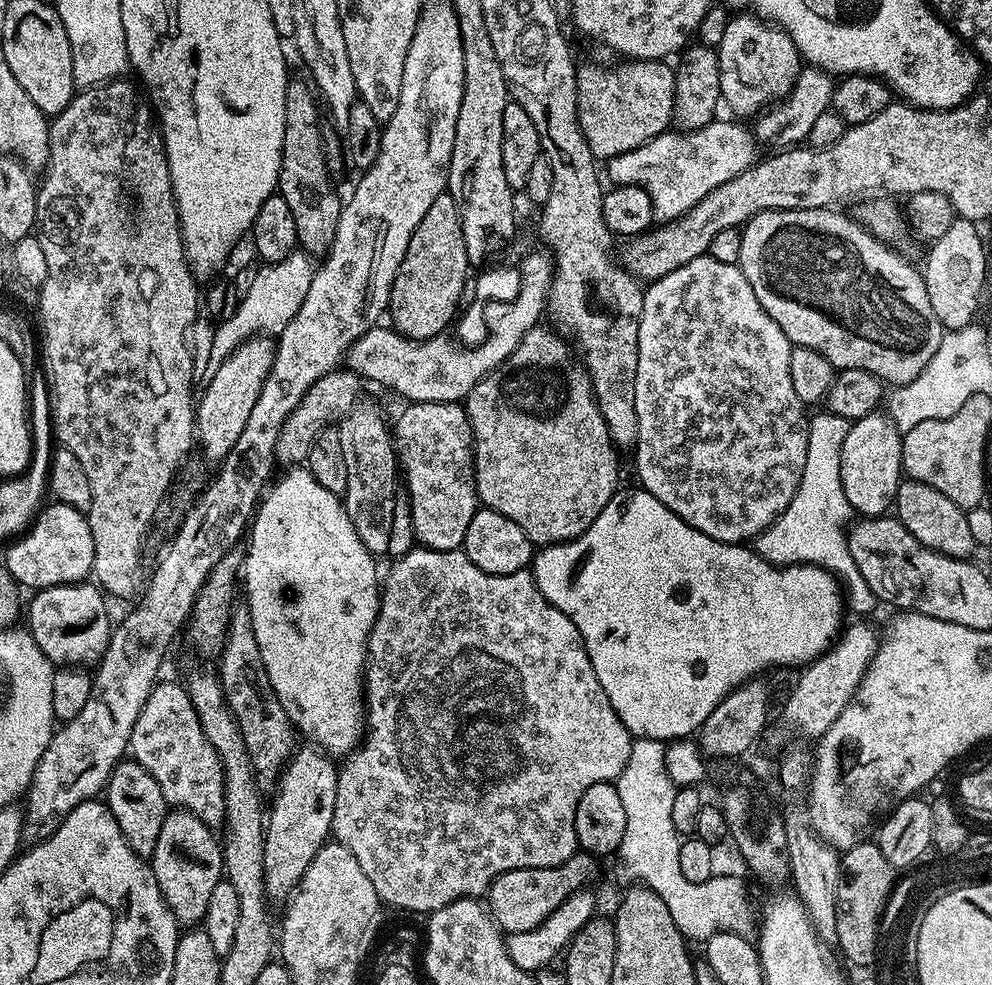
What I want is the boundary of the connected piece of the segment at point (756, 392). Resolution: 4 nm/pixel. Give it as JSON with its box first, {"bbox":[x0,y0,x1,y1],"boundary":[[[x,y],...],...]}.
{"bbox":[634,254,809,544],"boundary":[[[707,254],[694,258],[694,262],[686,262],[686,266],[678,266],[678,270],[670,270],[662,278],[651,281],[644,288],[642,314],[638,322],[638,374],[634,378],[634,410],[638,414],[638,432],[634,445],[636,452],[636,476],[639,487],[645,488],[662,506],[666,506],[678,518],[682,518],[694,530],[702,530],[710,538],[727,544],[744,544],[755,541],[769,528],[790,506],[794,494],[798,490],[798,482],[802,482],[802,470],[806,470],[806,442],[808,441],[809,417],[804,416],[806,405],[794,394],[794,386],[790,382],[790,354],[793,344],[788,341],[782,326],[762,310],[762,302],[754,298],[754,290],[750,282],[746,282],[746,274],[742,274],[739,264],[718,262],[718,258]]]}

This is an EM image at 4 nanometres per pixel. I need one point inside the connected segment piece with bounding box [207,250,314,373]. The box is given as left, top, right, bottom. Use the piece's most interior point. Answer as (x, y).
(276, 290)

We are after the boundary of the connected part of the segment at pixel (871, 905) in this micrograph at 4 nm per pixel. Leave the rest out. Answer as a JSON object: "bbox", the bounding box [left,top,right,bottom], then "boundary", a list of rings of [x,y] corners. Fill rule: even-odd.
{"bbox":[834,842,898,965],"boundary":[[[861,842],[853,846],[853,848],[847,849],[841,855],[840,858],[840,885],[838,886],[838,938],[834,942],[835,947],[840,947],[840,952],[842,955],[848,959],[847,963],[849,965],[865,965],[867,961],[875,960],[874,950],[875,944],[879,942],[879,932],[880,932],[880,920],[883,917],[884,908],[887,906],[887,900],[892,894],[892,888],[897,884],[898,872],[897,869],[892,867],[890,862],[886,862],[886,854],[882,854],[879,843],[872,842],[872,844],[867,844],[867,842]]]}

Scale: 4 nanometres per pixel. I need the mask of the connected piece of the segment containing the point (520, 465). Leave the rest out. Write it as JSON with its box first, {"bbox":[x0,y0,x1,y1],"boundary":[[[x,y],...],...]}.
{"bbox":[463,327,621,546],"boundary":[[[544,327],[531,328],[526,338],[522,338],[518,350],[514,350],[514,354],[510,354],[510,358],[506,358],[502,366],[486,374],[486,378],[482,378],[482,382],[478,382],[478,386],[470,390],[467,400],[463,401],[464,411],[467,412],[468,421],[472,427],[472,473],[476,479],[476,494],[479,503],[483,507],[498,510],[498,514],[506,514],[506,518],[518,522],[526,538],[530,538],[536,546],[565,544],[568,540],[578,538],[591,526],[594,518],[602,514],[606,502],[610,502],[610,498],[618,491],[618,485],[621,483],[619,482],[620,460],[616,457],[618,449],[608,434],[606,418],[602,416],[602,410],[596,401],[596,391],[592,388],[592,379],[588,369],[584,367],[584,361],[574,351],[573,345],[555,327],[552,327],[553,329]]]}

